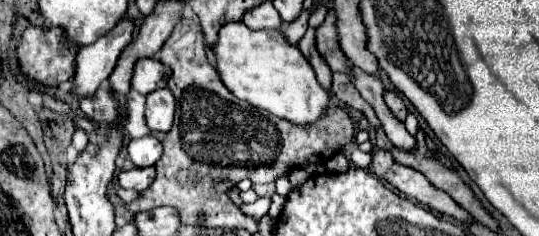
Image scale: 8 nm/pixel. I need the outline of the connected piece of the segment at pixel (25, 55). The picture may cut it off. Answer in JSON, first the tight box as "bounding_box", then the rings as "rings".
{"bounding_box":[17,26,79,86],"rings":[[[29,26],[23,32],[21,44],[17,46],[17,54],[19,54],[23,72],[33,82],[39,82],[45,86],[59,86],[61,82],[65,82],[73,76],[77,52],[79,52],[79,46],[67,40],[63,28],[43,28],[43,26]]]}

